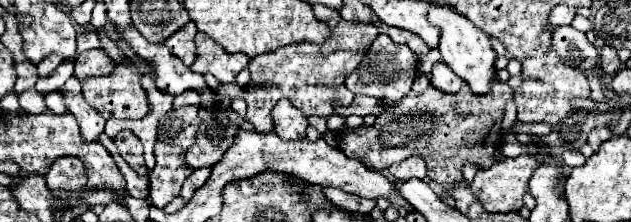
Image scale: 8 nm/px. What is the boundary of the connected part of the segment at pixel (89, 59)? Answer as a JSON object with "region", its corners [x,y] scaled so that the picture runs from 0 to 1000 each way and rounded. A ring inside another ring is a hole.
{"region":[[[138,225],[122,243],[119,261],[119,342],[132,360],[135,342],[160,342],[179,315],[179,270],[170,252],[166,225]]]}

